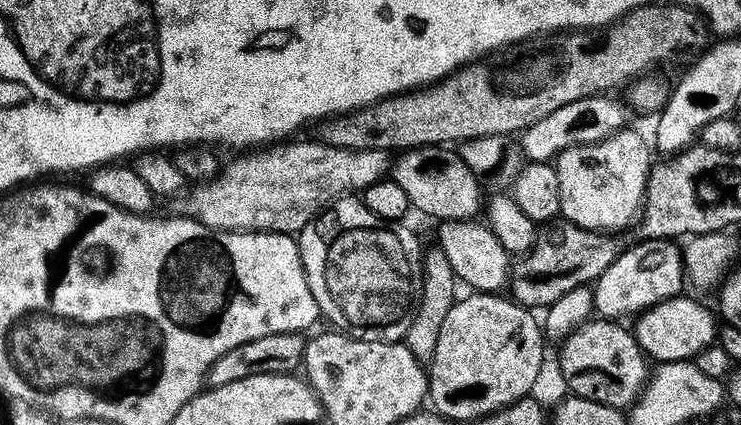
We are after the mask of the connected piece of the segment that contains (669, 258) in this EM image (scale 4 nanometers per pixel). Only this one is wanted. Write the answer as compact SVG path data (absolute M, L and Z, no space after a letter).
M641 239L633 248L624 248L592 288L592 306L597 317L623 321L623 316L635 318L645 308L679 296L685 291L684 257L679 243L667 240Z

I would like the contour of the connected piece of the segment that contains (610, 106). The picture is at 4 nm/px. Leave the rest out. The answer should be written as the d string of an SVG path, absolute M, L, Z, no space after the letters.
M597 94L584 96L577 102L559 107L553 114L539 119L524 130L520 138L522 139L521 153L532 162L548 162L570 145L593 144L594 141L602 141L620 132L632 122L632 116L634 117L631 107L623 99L620 100L608 94Z

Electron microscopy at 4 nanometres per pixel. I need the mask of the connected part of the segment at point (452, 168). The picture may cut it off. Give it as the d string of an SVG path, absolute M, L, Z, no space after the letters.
M429 146L427 148L413 148L404 150L395 157L390 168L390 176L394 184L400 187L408 196L408 203L413 209L425 212L428 216L433 216L436 222L445 220L472 220L479 217L482 212L482 196L480 200L481 177L466 166L466 162L460 157L459 151L449 150L444 146Z

